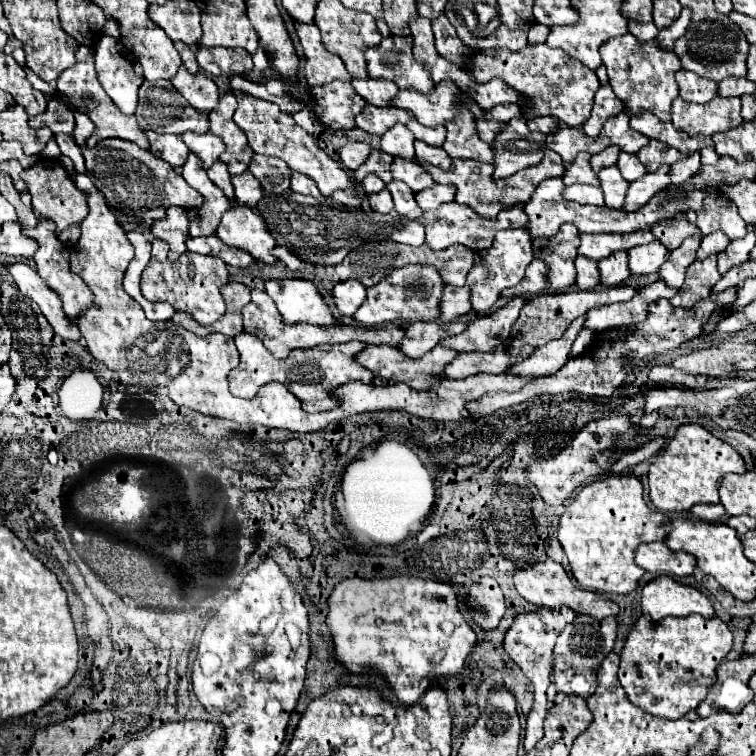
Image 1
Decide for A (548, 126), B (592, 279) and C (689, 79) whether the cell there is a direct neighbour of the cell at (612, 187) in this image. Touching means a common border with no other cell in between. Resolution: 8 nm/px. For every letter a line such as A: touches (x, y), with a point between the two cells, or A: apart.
A: apart
B: apart
C: apart

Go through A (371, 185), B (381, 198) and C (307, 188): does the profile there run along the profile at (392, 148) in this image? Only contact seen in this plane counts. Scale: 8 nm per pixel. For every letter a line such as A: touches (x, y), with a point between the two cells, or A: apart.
A: apart
B: apart
C: apart

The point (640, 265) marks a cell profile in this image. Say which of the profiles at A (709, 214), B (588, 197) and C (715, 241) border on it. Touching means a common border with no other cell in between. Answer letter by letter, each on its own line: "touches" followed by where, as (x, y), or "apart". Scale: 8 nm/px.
A: apart
B: apart
C: apart

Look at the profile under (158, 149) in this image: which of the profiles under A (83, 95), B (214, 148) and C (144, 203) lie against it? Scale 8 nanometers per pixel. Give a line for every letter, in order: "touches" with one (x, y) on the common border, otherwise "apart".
A: touches (147, 139)
B: touches (184, 143)
C: touches (163, 160)

